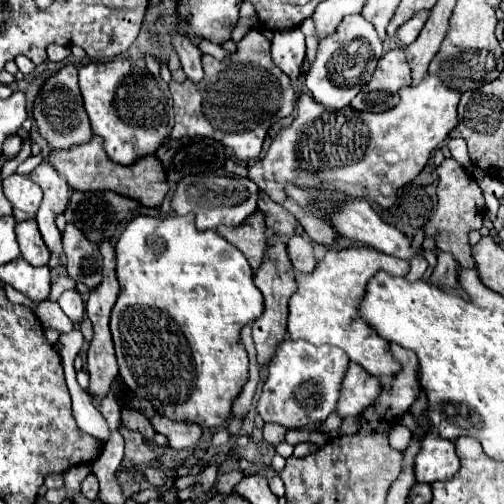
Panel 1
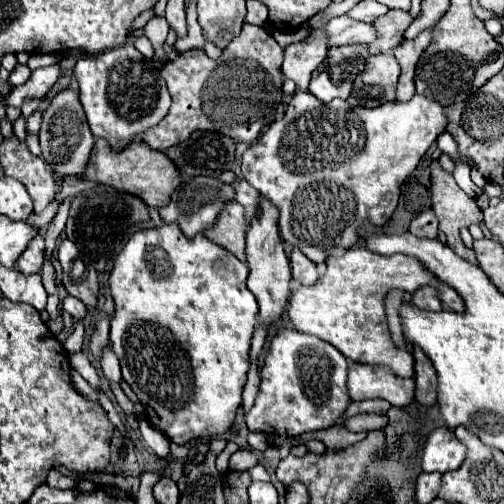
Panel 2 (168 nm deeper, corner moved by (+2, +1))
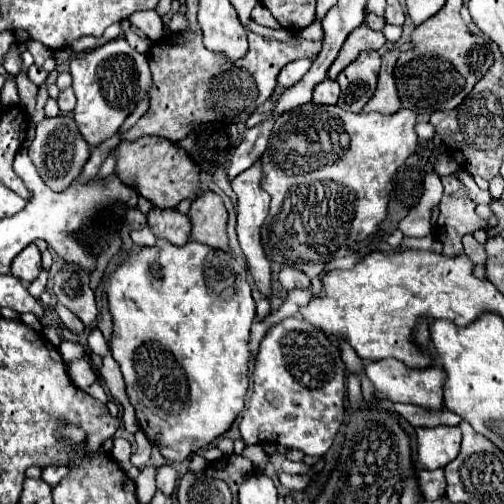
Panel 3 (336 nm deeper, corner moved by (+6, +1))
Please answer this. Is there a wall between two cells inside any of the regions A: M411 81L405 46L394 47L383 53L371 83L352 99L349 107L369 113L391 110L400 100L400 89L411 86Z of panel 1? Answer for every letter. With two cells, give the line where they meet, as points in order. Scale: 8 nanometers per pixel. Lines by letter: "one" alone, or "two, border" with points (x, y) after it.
A: one

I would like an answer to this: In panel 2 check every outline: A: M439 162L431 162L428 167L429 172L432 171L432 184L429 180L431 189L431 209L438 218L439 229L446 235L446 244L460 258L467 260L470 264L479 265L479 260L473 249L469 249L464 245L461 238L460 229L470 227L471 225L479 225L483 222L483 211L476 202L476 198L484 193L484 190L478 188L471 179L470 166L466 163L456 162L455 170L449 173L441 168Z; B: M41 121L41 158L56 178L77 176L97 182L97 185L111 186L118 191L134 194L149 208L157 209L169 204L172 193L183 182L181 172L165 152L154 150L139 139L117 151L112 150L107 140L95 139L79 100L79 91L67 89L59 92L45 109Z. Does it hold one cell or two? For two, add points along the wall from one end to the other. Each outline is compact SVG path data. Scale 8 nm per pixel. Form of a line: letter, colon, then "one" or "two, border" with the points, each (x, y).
A: two, border (453, 174), (456, 184), (475, 199)
B: two, border (95, 139), (89, 158), (81, 176)

